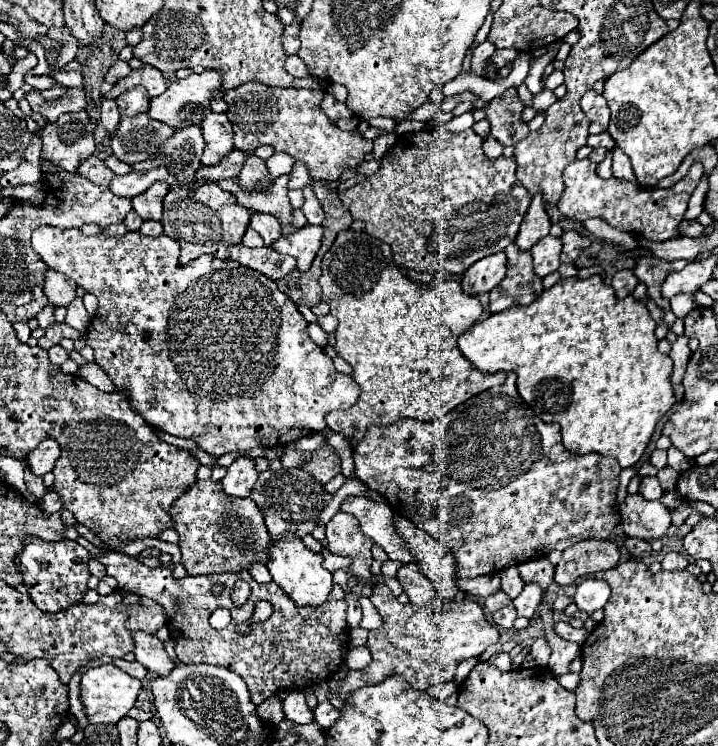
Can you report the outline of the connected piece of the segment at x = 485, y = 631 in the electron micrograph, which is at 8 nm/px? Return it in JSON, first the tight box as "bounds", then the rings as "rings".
{"bounds":[341,585,499,699],"rings":[[[375,585],[371,603],[383,617],[383,627],[369,631],[367,647],[373,661],[360,671],[349,670],[341,683],[341,699],[363,685],[381,683],[389,675],[403,675],[415,689],[427,689],[429,685],[451,681],[455,667],[469,657],[481,655],[491,643],[497,643],[499,631],[485,619],[483,609],[473,601],[461,603],[431,603],[419,607],[415,603],[401,603],[387,585]]]}

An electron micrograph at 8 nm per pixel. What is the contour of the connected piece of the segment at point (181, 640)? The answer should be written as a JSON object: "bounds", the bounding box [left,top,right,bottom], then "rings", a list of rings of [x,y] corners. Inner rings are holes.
{"bounds":[97,547,349,705],"rings":[[[99,547],[97,561],[105,565],[107,575],[117,579],[121,589],[149,597],[165,609],[165,615],[169,617],[167,627],[171,639],[175,641],[175,653],[181,663],[211,663],[235,671],[247,683],[251,701],[255,705],[263,703],[277,691],[289,693],[313,689],[319,683],[329,681],[341,669],[343,649],[349,645],[349,627],[345,621],[347,603],[343,599],[345,593],[341,585],[333,587],[325,605],[299,607],[293,605],[293,601],[283,593],[283,589],[275,585],[275,581],[261,585],[247,571],[221,575],[185,575],[181,579],[175,579],[171,567],[149,569],[139,563],[137,557],[129,557],[119,551],[109,551],[105,547]],[[237,579],[245,579],[251,587],[251,595],[241,607],[237,607],[231,599]],[[213,583],[223,583],[225,591],[221,595],[213,595]],[[259,599],[271,601],[275,609],[273,615],[263,623],[253,621],[253,607]],[[217,607],[227,607],[233,617],[231,623],[221,631],[209,625],[209,615]],[[241,623],[249,625],[249,633],[241,635],[237,631]]]}

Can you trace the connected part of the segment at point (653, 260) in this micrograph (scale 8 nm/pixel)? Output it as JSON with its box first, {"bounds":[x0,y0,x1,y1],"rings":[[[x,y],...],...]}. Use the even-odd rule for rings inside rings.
{"bounds":[633,257,687,309],"rings":[[[641,257],[635,261],[633,273],[637,279],[641,279],[647,285],[647,295],[661,307],[661,309],[669,309],[669,301],[661,301],[661,283],[665,281],[669,271],[681,271],[687,265],[687,261],[673,261],[673,263],[665,263],[657,257]]]}

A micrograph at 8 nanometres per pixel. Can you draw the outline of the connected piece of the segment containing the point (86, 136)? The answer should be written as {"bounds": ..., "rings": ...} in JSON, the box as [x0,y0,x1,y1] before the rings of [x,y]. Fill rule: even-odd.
{"bounds":[41,111,96,173],"rings":[[[85,111],[61,115],[55,123],[47,123],[41,129],[41,159],[75,173],[81,159],[93,155],[96,149],[93,130]]]}

